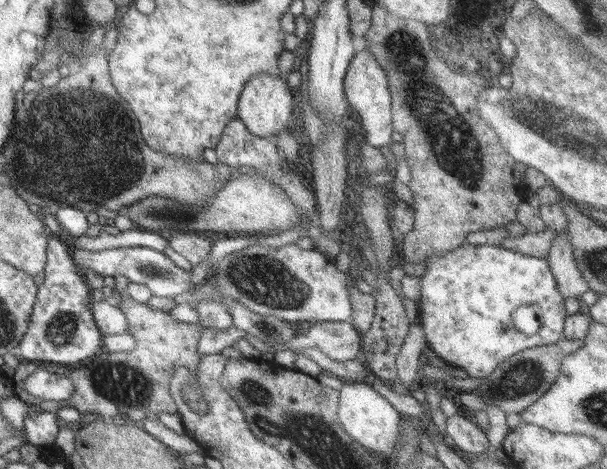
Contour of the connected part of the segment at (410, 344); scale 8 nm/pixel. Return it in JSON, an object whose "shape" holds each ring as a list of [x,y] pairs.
{"shape":[[[420,323],[410,324],[408,334],[396,355],[397,380],[404,386],[413,382],[419,374],[419,357],[426,346],[425,332]]]}

